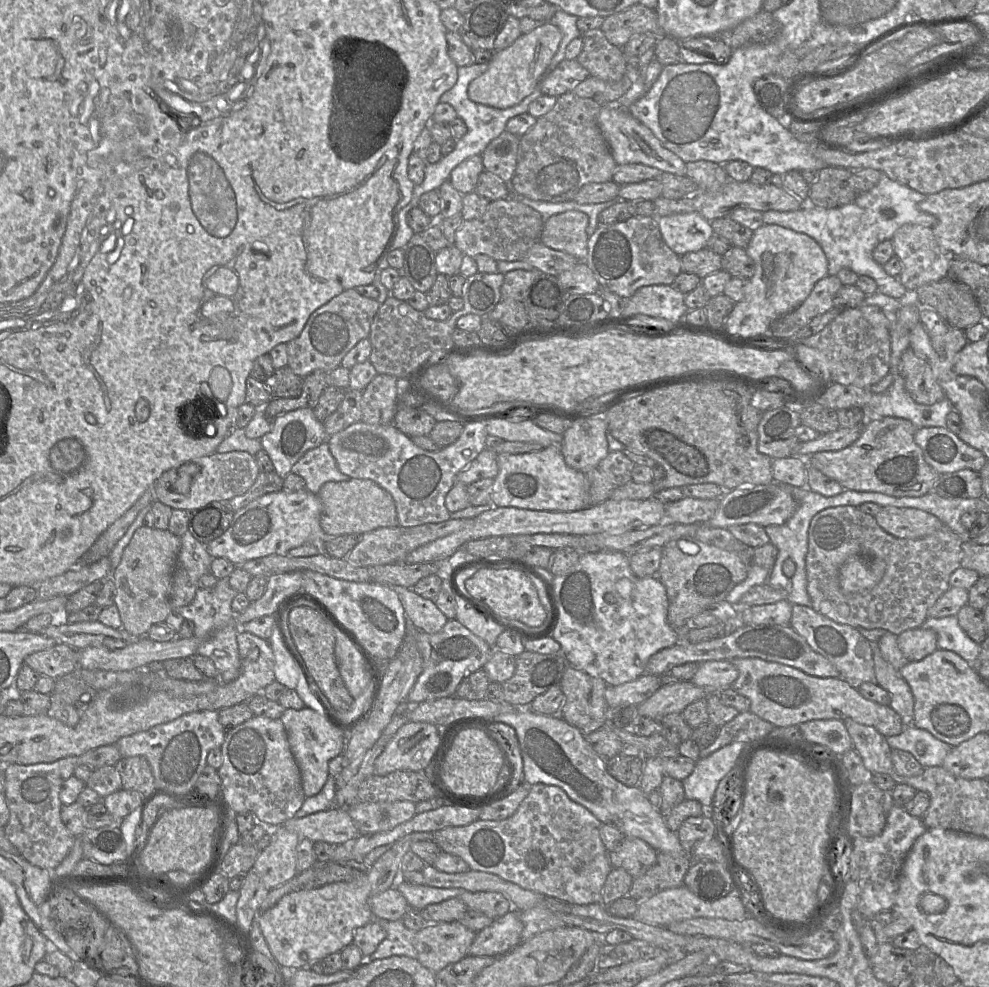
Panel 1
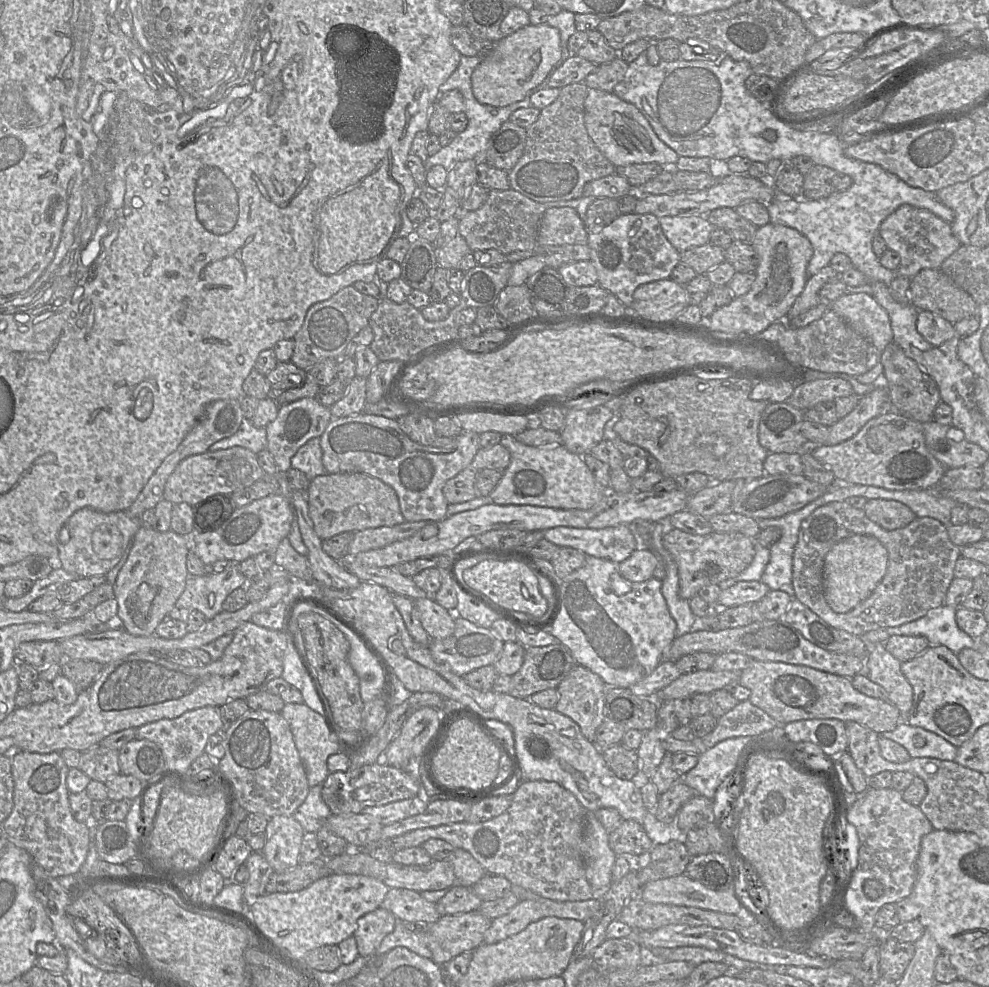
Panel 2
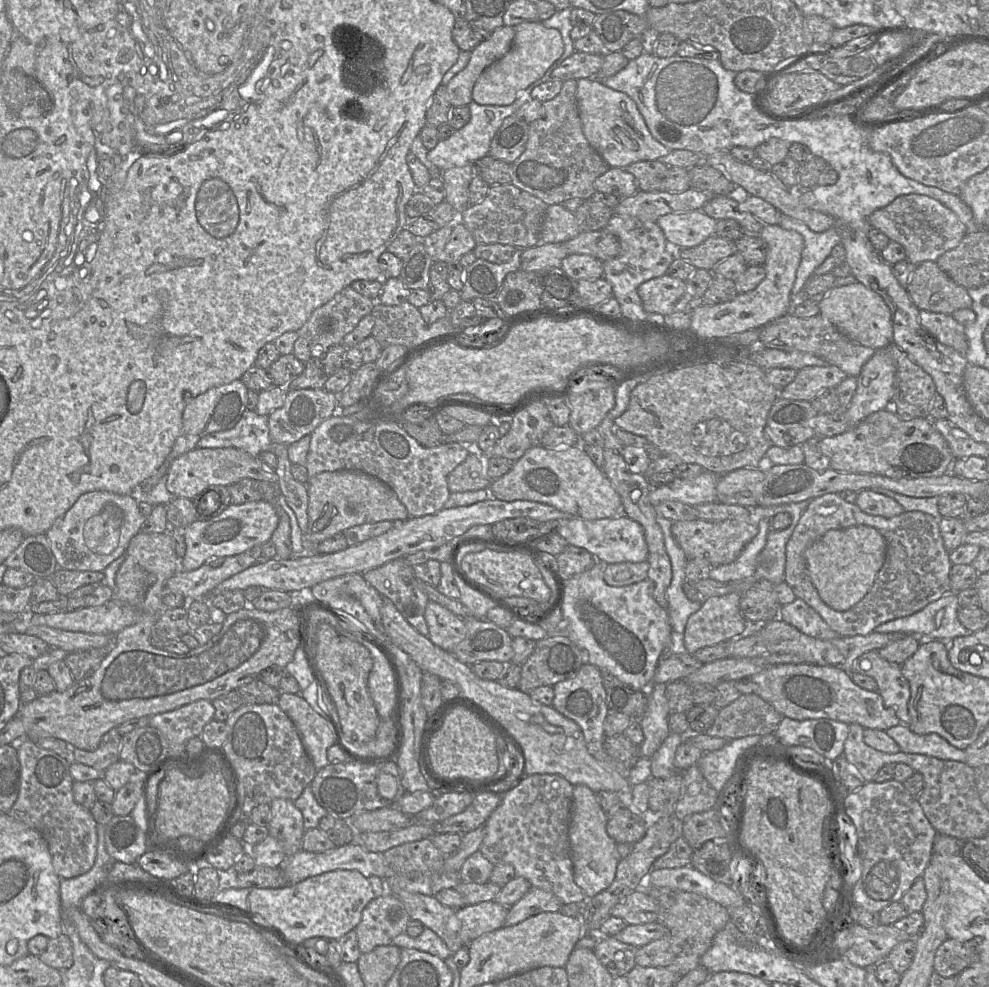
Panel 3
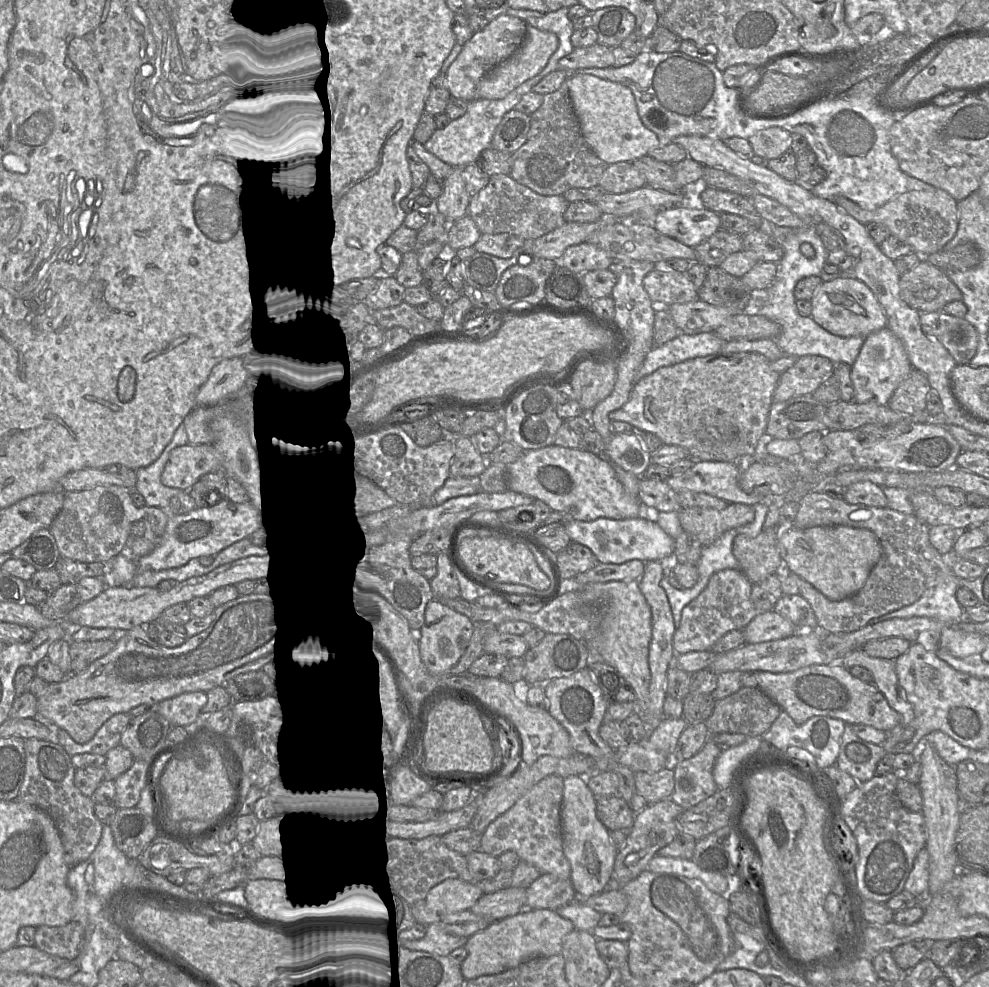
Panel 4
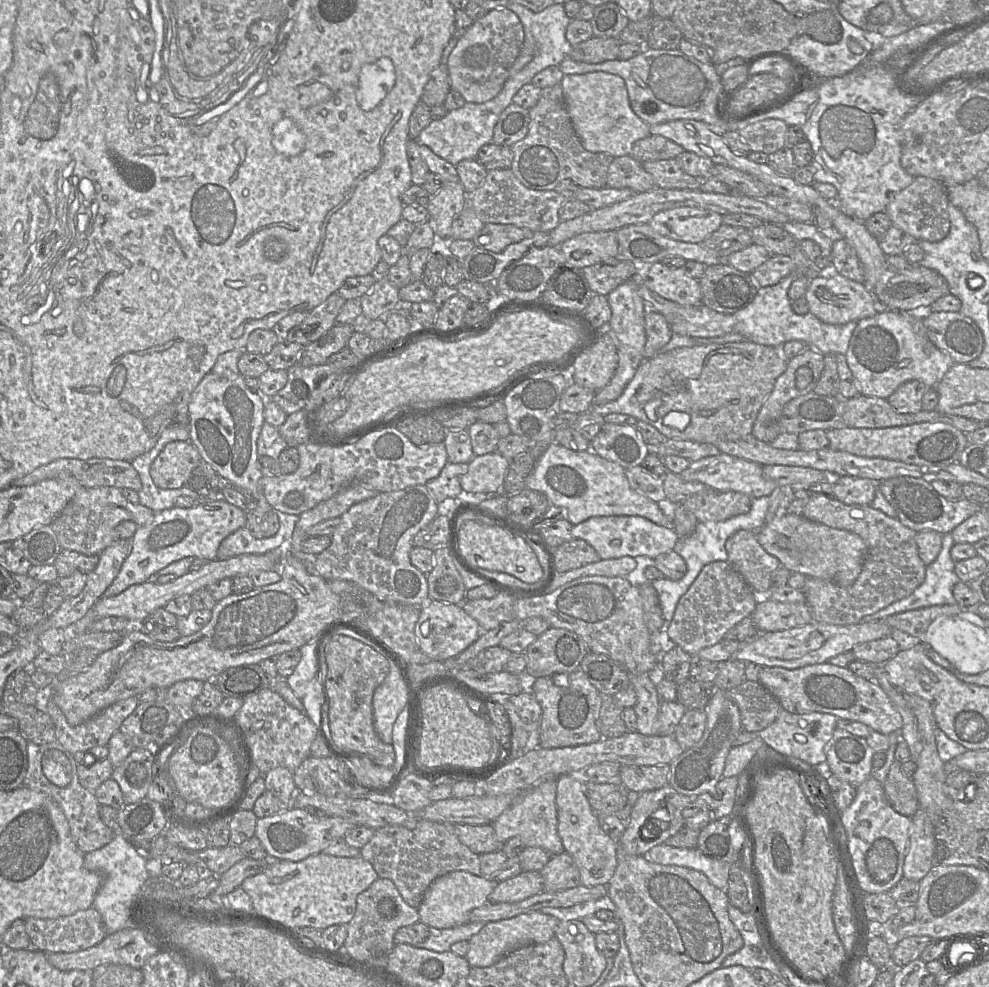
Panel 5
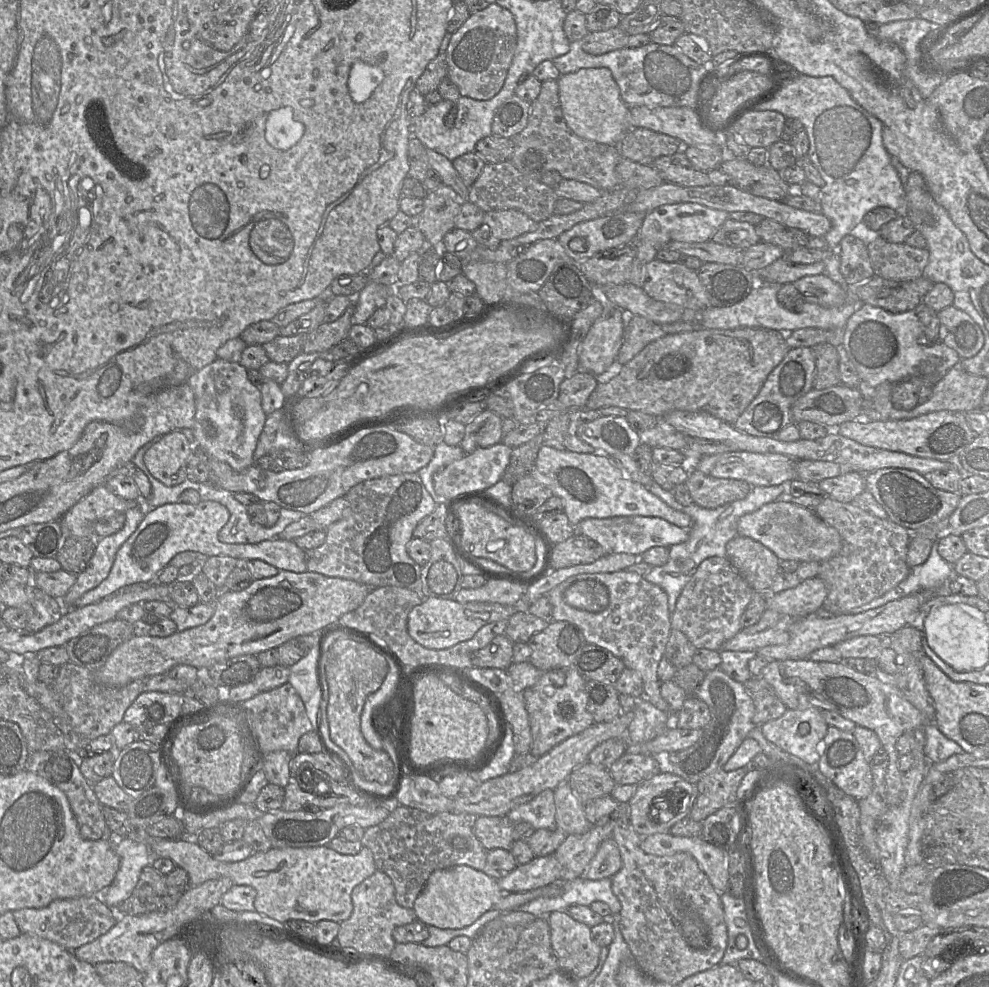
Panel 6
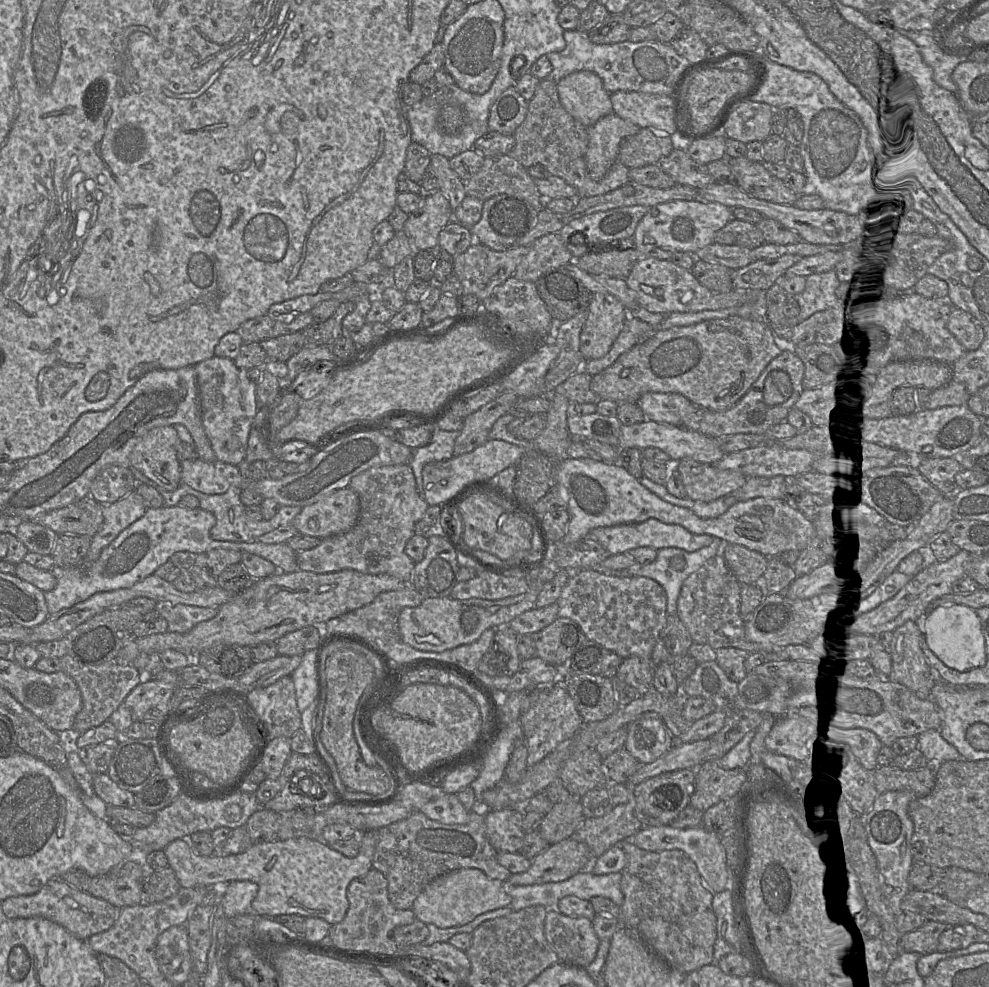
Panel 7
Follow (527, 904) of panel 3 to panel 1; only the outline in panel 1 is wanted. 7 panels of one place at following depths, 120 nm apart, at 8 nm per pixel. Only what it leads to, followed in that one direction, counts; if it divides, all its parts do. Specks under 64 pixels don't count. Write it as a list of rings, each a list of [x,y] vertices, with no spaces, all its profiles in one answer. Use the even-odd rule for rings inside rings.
[[[512,908],[508,913],[493,920],[490,925],[476,933],[467,955],[494,957],[502,955],[520,943],[522,931],[520,911]]]

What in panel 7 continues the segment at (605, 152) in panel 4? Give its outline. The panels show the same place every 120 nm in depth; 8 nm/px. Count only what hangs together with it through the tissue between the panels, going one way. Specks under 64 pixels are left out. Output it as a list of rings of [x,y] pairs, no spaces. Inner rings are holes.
[[[583,70],[569,74],[557,83],[557,88],[562,106],[585,127],[613,113],[611,94],[605,90],[602,79],[594,72]]]

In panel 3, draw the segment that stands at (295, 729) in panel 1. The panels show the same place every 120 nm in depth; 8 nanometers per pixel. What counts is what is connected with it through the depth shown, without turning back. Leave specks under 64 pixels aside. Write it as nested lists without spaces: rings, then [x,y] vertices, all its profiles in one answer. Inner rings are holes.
[[[281,693],[278,705],[293,722],[316,770],[327,766],[327,751],[332,745],[336,745],[336,738],[328,721],[300,694]]]

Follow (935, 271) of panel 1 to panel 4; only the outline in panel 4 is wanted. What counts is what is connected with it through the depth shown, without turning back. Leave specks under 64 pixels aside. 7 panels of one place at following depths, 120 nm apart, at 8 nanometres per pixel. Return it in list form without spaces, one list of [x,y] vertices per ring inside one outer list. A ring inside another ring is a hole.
[[[939,188],[933,191],[909,191],[875,209],[862,208],[841,195],[835,196],[833,202],[864,225],[870,222],[885,225],[892,235],[909,244],[913,252],[923,257],[941,251],[955,236],[958,229],[957,201]]]

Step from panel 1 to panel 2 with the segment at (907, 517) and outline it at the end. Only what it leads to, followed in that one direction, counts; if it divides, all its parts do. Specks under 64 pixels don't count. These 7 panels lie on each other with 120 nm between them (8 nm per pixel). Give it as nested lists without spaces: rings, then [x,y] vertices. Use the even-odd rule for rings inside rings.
[[[868,499],[863,509],[868,518],[886,530],[903,528],[917,517],[907,505],[896,500]]]

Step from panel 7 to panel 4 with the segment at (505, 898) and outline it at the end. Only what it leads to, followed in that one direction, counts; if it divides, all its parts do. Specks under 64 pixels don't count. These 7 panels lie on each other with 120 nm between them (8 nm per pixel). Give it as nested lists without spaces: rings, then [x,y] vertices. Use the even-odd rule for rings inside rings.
[[[449,878],[428,892],[425,905],[437,913],[455,913],[471,909],[483,894],[475,882]]]

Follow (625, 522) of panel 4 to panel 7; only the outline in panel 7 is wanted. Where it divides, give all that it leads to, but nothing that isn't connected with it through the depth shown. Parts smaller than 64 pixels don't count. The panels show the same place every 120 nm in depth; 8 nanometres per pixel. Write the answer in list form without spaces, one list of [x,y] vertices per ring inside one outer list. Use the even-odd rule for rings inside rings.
[[[649,518],[640,523],[598,527],[591,530],[587,537],[600,543],[610,555],[628,553],[630,550],[639,547],[651,547],[655,550],[675,547],[687,552],[695,552],[703,547],[709,546],[716,540],[711,535],[693,534],[681,525],[666,524],[655,518]]]

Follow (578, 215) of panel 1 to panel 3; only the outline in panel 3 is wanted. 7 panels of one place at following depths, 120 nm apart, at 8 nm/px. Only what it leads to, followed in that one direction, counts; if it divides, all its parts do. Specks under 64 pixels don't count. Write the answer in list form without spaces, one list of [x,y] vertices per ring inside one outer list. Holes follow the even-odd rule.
[[[561,204],[548,207],[540,229],[540,243],[566,243],[580,233],[576,218]]]

